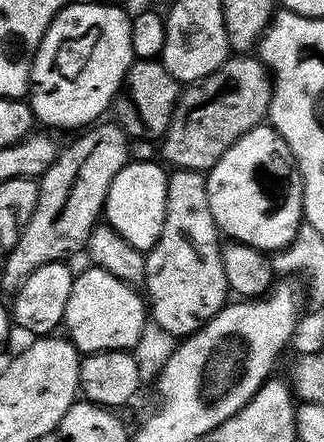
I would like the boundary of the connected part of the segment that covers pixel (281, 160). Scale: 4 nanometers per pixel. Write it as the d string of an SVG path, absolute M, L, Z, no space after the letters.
M263 124L244 132L220 160L206 174L208 208L212 208L212 220L216 220L219 231L227 239L243 242L263 252L285 250L294 241L304 223L302 213L302 177L288 144L278 131L269 124Z

